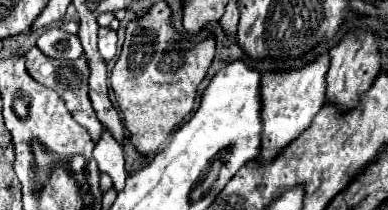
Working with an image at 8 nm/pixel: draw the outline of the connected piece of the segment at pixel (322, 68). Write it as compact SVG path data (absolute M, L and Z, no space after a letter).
M323 53L311 65L305 65L297 71L283 73L265 73L261 77L261 153L257 157L259 163L273 161L281 149L285 149L293 139L297 139L313 121L317 111L325 103L325 71L329 69L329 55Z

